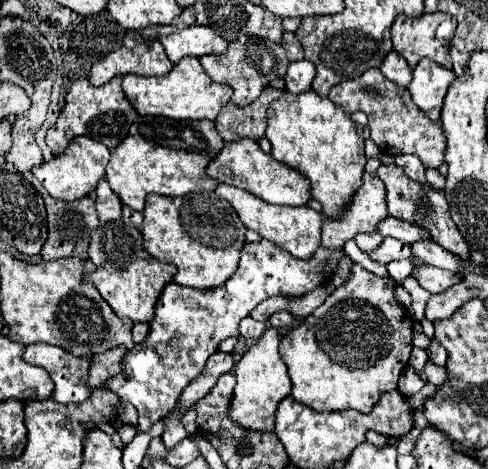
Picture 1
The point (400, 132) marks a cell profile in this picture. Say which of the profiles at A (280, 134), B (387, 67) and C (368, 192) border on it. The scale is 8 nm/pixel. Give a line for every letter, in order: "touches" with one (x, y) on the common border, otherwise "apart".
A: touches (336, 105)
B: touches (391, 80)
C: apart

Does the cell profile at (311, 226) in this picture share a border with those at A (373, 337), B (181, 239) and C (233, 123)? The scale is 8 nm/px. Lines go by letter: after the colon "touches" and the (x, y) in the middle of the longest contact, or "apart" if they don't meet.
A: apart
B: touches (231, 206)
C: apart

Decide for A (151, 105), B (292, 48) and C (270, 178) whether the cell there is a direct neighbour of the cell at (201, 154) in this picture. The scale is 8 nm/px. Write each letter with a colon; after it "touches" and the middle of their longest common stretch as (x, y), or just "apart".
A: touches (176, 119)
B: apart
C: touches (211, 160)

